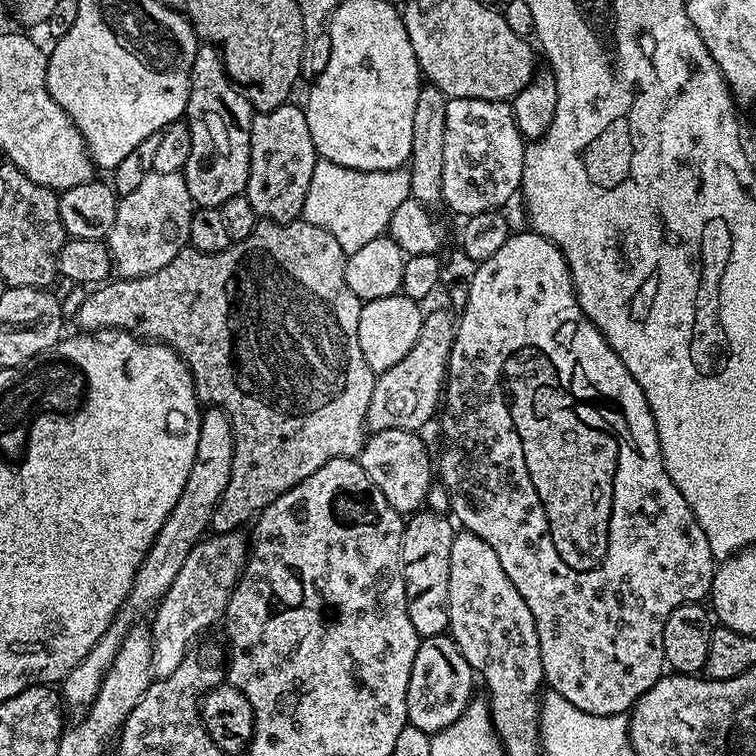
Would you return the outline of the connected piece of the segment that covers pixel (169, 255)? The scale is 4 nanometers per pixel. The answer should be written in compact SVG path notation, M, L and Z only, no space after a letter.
M151 172L142 178L138 190L119 197L118 215L114 226L106 237L108 251L112 253L112 267L117 277L137 280L140 276L162 270L166 262L174 258L183 248L189 247L190 218L194 205L190 190L186 190L183 172L158 174Z

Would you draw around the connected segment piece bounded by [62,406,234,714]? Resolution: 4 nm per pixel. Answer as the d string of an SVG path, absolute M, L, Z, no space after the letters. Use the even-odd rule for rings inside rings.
M219 406L205 407L200 413L198 450L194 454L194 466L190 470L190 478L186 478L186 486L182 490L182 498L178 498L178 502L174 502L174 510L170 510L162 530L158 530L158 538L154 538L150 550L144 555L144 561L140 564L140 569L136 571L134 586L130 590L126 602L121 606L120 613L112 620L112 624L106 630L106 634L102 634L102 638L92 647L90 654L86 654L86 658L82 658L82 662L78 662L78 666L74 666L74 670L70 670L70 674L64 677L62 681L62 699L69 713L77 712L77 714L83 714L87 712L88 707L94 702L94 698L102 686L102 678L106 674L106 670L110 670L110 662L114 662L114 654L118 654L126 634L137 622L143 621L140 619L147 612L149 615L155 609L160 599L166 594L166 590L170 590L174 578L178 578L178 570L182 570L182 562L186 562L186 558L190 558L190 550L194 550L194 546L205 539L206 533L212 527L212 519L216 513L218 502L230 482L233 466L234 434L232 433L230 418L224 413L223 408Z

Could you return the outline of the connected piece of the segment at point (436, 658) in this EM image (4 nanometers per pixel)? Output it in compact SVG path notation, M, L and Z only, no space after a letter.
M451 635L423 637L414 654L414 666L410 666L410 686L406 690L409 724L429 734L449 728L474 698L472 680L472 667L466 662L462 650Z

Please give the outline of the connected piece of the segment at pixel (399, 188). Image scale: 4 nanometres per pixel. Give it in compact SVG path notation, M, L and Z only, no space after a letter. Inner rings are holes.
M317 159L314 175L310 178L310 190L306 190L302 219L334 234L338 246L342 246L347 254L385 235L388 223L394 217L394 210L411 195L407 167L367 172L338 166L338 162Z

